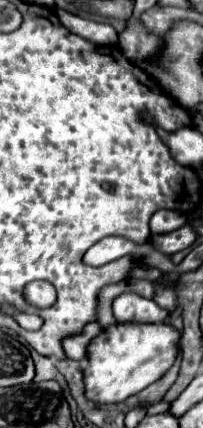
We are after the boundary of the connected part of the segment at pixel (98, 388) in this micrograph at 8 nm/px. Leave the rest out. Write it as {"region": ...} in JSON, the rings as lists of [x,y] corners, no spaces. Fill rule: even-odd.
{"region":[[[118,321],[108,325],[86,347],[88,365],[82,371],[86,397],[100,405],[112,405],[140,393],[174,365],[180,351],[180,339],[182,333],[170,323]]]}

